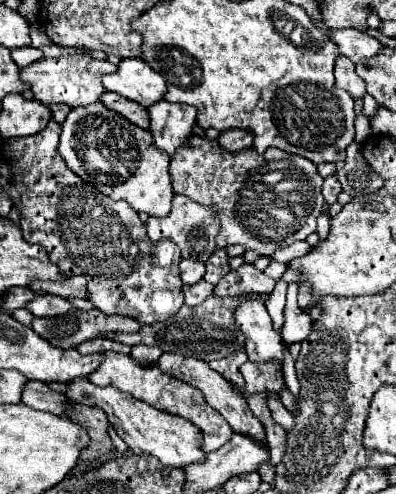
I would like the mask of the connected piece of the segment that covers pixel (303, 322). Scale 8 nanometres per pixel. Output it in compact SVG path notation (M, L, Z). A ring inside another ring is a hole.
M292 282L292 284L288 284L288 300L286 300L286 308L284 308L286 322L280 330L286 346L290 346L294 342L302 342L312 330L313 321L308 313L302 312L298 308L296 298L298 298L298 284Z

